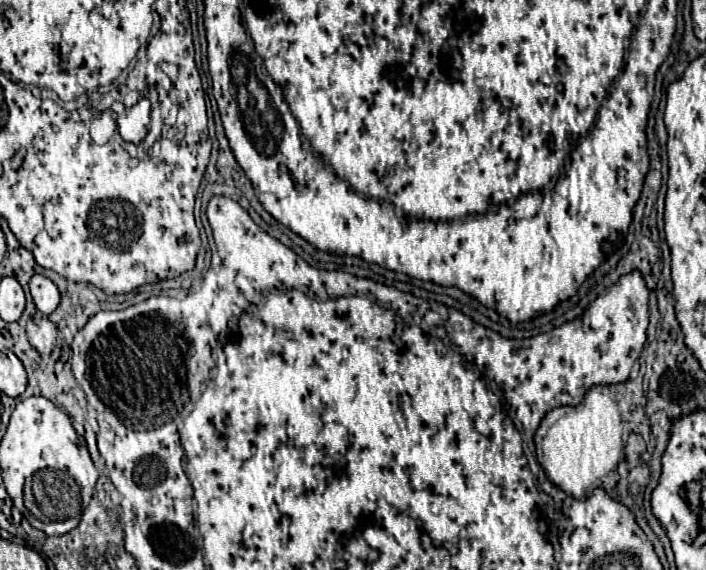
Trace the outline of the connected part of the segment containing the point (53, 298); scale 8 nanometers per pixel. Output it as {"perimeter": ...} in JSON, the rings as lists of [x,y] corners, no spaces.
{"perimeter":[[[34,274],[32,276],[30,292],[32,292],[36,308],[42,314],[52,314],[58,308],[58,304],[60,304],[60,292],[58,292],[56,284],[50,278],[42,276],[42,274]]]}

